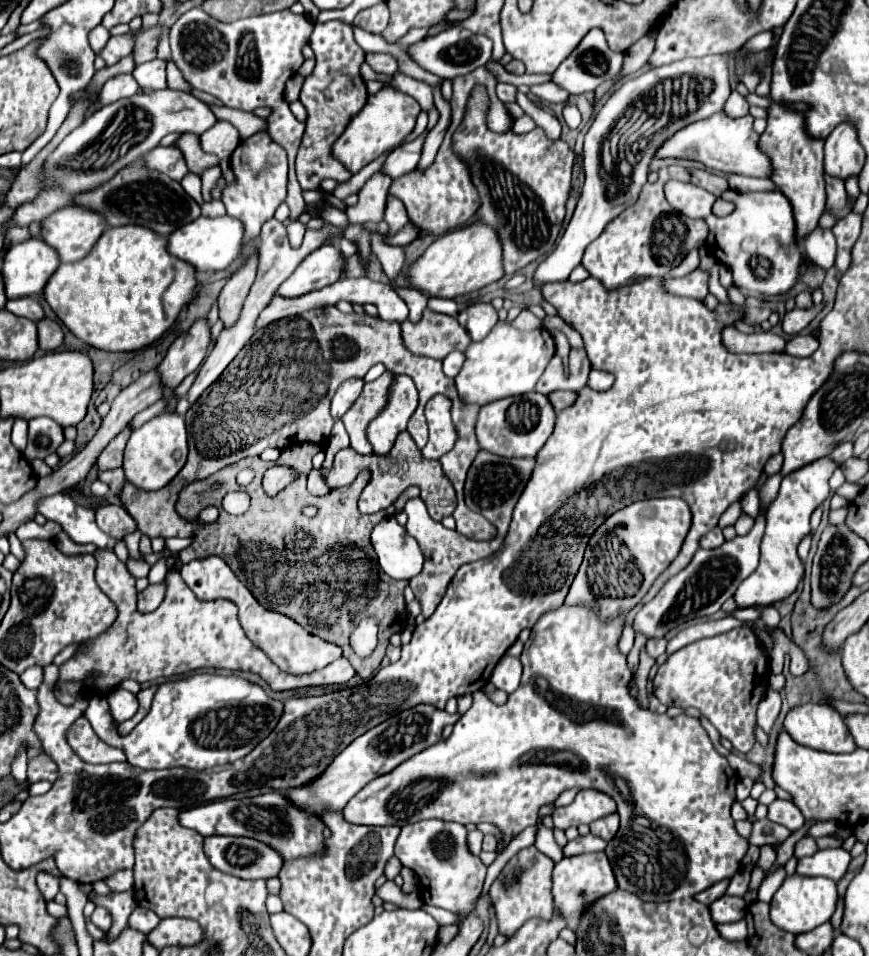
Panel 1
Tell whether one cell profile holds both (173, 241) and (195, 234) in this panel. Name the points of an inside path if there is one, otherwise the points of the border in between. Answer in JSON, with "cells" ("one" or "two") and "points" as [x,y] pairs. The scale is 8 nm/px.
{"cells":"one","points":[[184,241]]}

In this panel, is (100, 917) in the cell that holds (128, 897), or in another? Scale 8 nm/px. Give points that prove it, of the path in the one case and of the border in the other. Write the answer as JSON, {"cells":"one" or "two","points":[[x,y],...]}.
{"cells":"two","points":[[96,906],[103,906],[104,908],[107,908],[108,912],[110,913],[110,916],[112,917],[111,928],[106,932]]}

